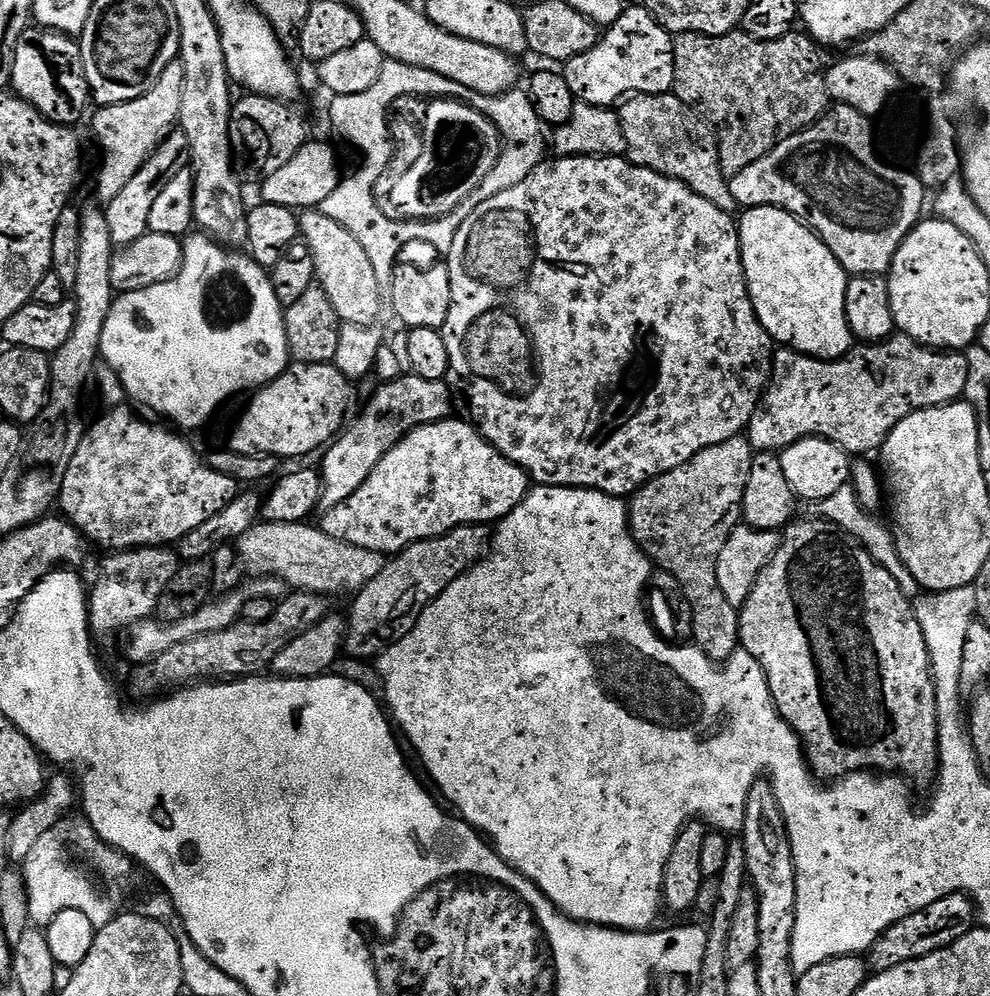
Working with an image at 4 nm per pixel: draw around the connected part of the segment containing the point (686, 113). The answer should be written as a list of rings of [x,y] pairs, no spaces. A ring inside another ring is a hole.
[[[633,94],[619,105],[618,115],[627,144],[626,159],[631,164],[680,180],[723,212],[737,211],[734,194],[730,194],[729,177],[722,174],[716,133],[699,112],[674,94]]]

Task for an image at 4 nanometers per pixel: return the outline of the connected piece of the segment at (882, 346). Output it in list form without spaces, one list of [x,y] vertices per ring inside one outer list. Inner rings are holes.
[[[893,334],[887,340],[881,340],[878,344],[870,344],[867,346],[853,347],[852,351],[842,360],[817,360],[814,356],[803,356],[801,352],[793,352],[791,348],[783,346],[775,349],[772,357],[772,378],[768,382],[768,387],[763,396],[760,397],[760,405],[754,410],[754,414],[750,418],[746,435],[753,453],[758,452],[775,452],[789,448],[794,442],[804,440],[808,436],[819,436],[822,440],[828,440],[831,444],[837,444],[839,448],[844,449],[849,454],[868,454],[864,452],[879,453],[880,447],[886,442],[886,438],[890,434],[890,430],[894,430],[894,426],[898,426],[898,422],[902,422],[902,418],[906,418],[910,414],[914,414],[918,410],[926,410],[927,408],[937,408],[943,404],[957,403],[963,397],[966,390],[966,377],[970,374],[970,366],[968,365],[968,357],[960,350],[937,350],[935,348],[926,348],[916,340],[911,340],[909,336],[903,334]]]

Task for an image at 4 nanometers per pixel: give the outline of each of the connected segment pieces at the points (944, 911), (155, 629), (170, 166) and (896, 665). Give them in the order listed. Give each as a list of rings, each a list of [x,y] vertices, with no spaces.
[[[955,892],[946,898],[938,898],[938,902],[930,902],[930,906],[894,922],[894,926],[887,928],[868,949],[867,967],[873,973],[885,972],[902,962],[910,962],[926,954],[934,954],[934,950],[942,950],[958,942],[958,938],[972,931],[973,927],[974,905],[964,893]]]
[[[261,576],[249,579],[247,583],[237,588],[235,592],[213,599],[198,610],[194,610],[194,614],[190,614],[181,620],[170,620],[167,622],[159,618],[139,620],[126,633],[128,641],[124,644],[124,656],[129,660],[129,665],[132,666],[150,664],[154,658],[158,658],[158,654],[166,654],[166,650],[170,650],[170,646],[178,646],[178,642],[190,642],[190,638],[198,638],[202,634],[214,634],[220,630],[226,630],[232,624],[237,623],[243,617],[244,607],[250,598],[270,598],[279,602],[289,595],[289,592],[290,589],[283,580],[273,576]]]
[[[179,128],[170,132],[169,136],[165,137],[164,143],[143,164],[142,170],[130,180],[126,189],[122,190],[121,194],[118,194],[118,198],[112,199],[105,207],[111,240],[115,247],[129,246],[149,232],[150,211],[154,202],[158,200],[159,194],[162,194],[173,178],[183,173],[182,168],[189,165],[190,159],[189,139],[186,134]]]
[[[793,519],[792,523],[783,529],[780,548],[768,559],[767,566],[758,574],[756,584],[750,590],[743,608],[739,609],[740,644],[743,651],[749,652],[762,666],[768,679],[772,702],[782,719],[796,732],[804,750],[804,759],[808,761],[808,767],[817,781],[831,782],[839,780],[841,776],[849,776],[852,772],[870,771],[877,774],[899,774],[909,781],[931,781],[938,772],[936,684],[932,681],[928,651],[922,626],[918,626],[913,601],[908,600],[906,594],[902,594],[902,586],[894,582],[890,570],[878,566],[875,555],[861,548],[856,541],[850,540],[841,528],[834,526],[829,520],[800,519]]]

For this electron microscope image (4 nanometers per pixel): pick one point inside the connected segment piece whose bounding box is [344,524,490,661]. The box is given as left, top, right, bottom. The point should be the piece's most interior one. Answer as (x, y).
(386, 609)

